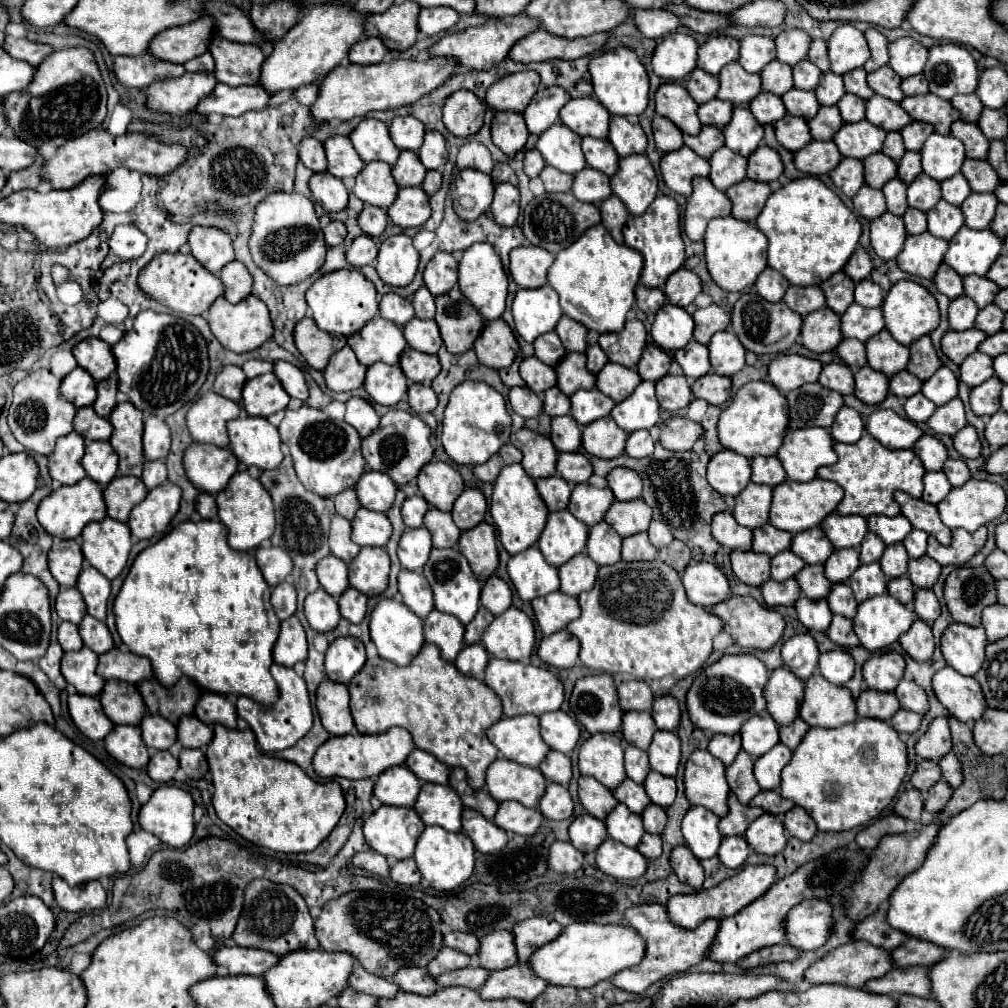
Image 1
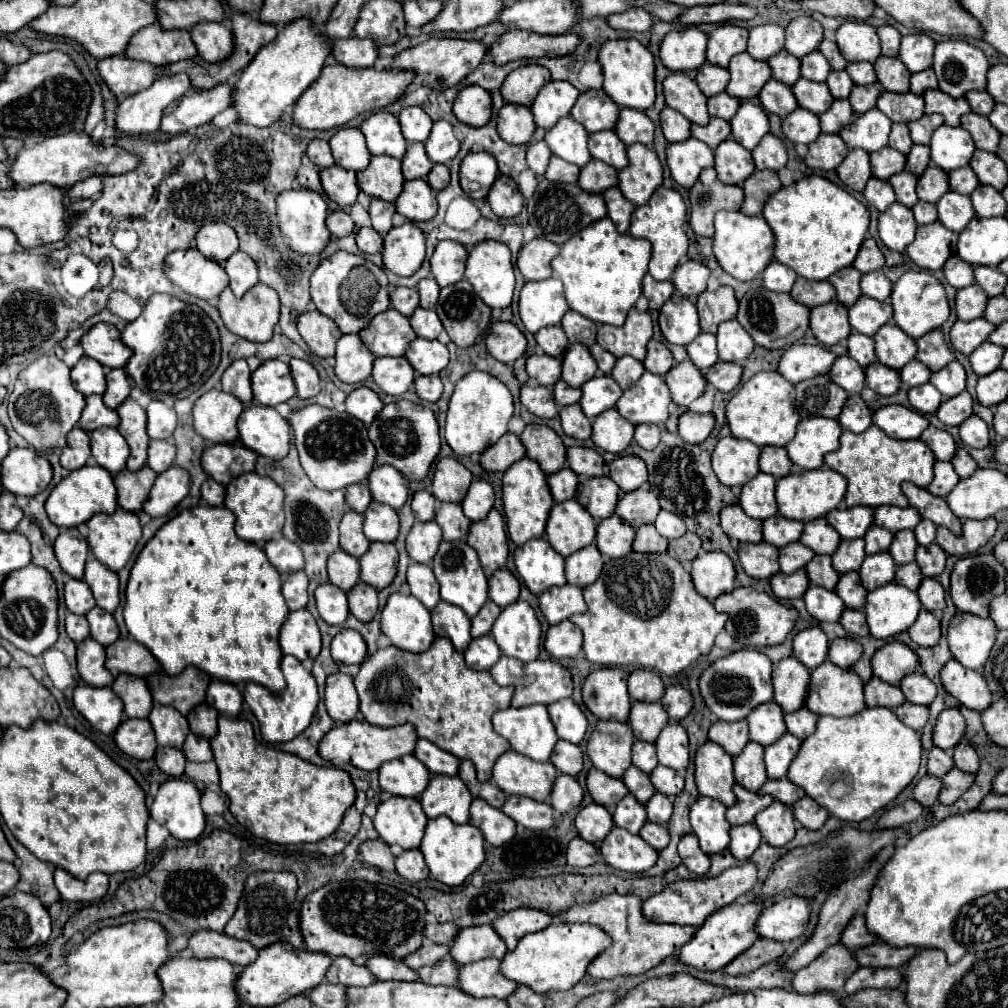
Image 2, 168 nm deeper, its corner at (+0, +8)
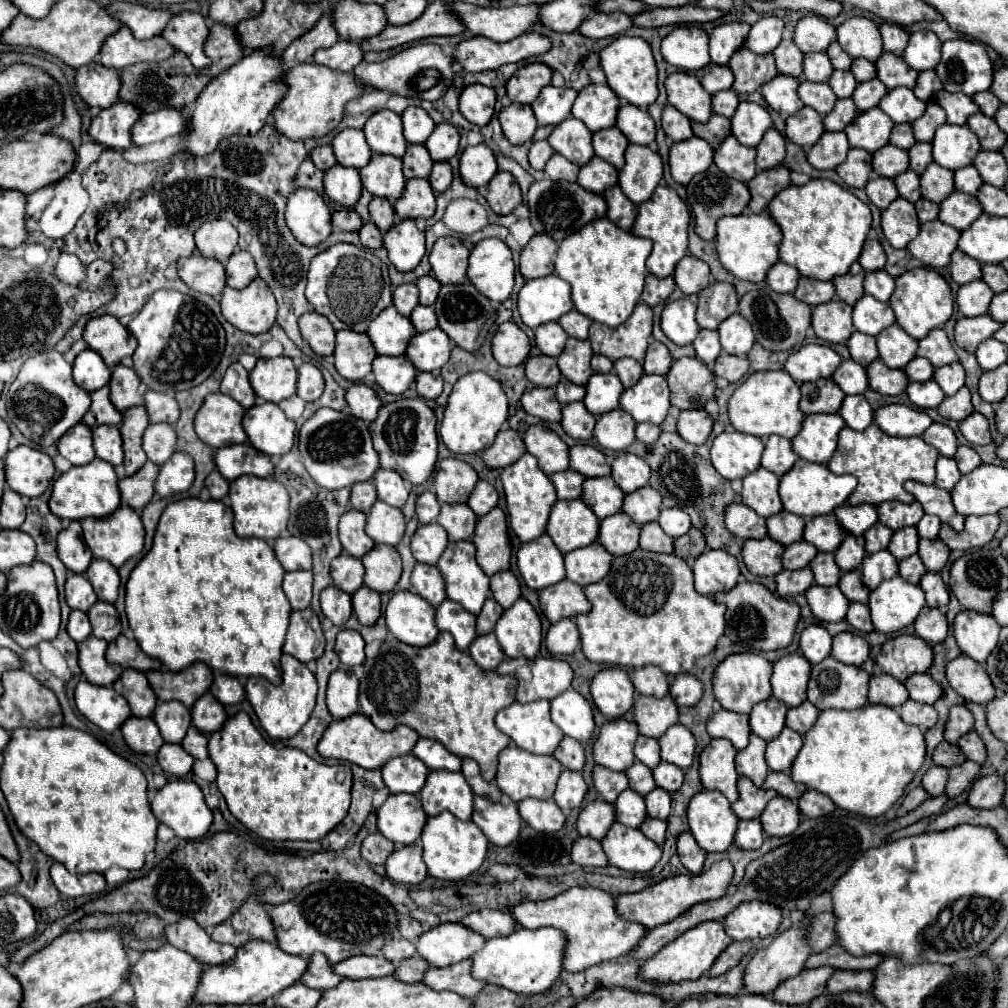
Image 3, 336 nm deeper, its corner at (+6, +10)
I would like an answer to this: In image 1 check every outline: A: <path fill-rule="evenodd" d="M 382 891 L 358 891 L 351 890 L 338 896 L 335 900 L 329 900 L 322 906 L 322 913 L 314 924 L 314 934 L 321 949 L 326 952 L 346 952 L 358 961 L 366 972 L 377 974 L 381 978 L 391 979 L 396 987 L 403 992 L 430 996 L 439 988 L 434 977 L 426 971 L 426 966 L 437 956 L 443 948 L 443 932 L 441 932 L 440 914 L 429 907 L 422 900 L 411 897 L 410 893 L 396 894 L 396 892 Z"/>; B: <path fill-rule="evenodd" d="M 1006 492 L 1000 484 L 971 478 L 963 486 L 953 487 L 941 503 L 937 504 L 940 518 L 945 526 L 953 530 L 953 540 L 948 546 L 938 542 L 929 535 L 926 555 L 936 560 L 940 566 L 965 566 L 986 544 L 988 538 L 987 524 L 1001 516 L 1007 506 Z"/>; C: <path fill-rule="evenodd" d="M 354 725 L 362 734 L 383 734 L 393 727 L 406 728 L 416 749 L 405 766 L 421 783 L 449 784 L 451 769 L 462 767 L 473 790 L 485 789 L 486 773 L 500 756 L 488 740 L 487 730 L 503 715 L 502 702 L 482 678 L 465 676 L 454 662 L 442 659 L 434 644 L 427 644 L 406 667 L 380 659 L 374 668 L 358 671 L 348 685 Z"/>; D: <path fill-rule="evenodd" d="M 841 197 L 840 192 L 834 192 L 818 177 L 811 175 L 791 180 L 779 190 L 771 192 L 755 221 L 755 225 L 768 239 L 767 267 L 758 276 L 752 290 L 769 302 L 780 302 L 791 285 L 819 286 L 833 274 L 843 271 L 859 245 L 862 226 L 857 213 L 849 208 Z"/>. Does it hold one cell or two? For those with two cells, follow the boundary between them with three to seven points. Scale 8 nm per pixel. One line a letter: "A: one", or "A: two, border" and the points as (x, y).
A: two, border (424, 967), (400, 967), (391, 978)
B: two, border (986, 525), (982, 525), (974, 531), (962, 527), (953, 530)
C: two, border (416, 747), (431, 752), (450, 769)
D: two, border (767, 267), (769, 266), (779, 271), (790, 285)

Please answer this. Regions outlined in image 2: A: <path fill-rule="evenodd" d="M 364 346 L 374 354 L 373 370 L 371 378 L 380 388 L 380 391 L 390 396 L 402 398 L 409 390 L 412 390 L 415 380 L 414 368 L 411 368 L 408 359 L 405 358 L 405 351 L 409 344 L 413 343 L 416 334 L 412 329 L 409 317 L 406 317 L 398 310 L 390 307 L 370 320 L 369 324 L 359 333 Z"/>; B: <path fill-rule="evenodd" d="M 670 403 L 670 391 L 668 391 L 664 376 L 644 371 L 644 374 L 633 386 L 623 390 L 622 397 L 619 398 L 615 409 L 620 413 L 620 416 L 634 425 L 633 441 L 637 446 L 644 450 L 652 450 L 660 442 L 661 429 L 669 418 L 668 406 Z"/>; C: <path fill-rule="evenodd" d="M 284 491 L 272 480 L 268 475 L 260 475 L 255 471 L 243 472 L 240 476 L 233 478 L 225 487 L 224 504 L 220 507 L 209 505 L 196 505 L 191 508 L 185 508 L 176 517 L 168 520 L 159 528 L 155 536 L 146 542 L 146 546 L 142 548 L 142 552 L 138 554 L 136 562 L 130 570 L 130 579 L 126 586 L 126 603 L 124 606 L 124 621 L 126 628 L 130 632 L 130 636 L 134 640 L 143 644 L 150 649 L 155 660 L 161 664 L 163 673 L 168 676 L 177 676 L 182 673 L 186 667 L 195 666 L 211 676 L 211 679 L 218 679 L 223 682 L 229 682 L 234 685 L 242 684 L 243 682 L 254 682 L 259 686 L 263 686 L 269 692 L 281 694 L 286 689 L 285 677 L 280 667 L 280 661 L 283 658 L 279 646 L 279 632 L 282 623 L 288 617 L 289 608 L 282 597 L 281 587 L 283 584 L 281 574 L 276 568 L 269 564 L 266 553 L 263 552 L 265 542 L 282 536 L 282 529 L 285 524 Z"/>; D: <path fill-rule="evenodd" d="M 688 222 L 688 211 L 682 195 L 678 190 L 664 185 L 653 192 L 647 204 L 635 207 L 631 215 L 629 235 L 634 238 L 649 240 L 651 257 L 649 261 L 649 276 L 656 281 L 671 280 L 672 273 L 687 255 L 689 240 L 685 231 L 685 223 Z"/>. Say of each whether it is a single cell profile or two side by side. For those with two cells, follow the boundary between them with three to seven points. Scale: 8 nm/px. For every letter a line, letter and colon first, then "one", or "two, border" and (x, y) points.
A: two, border (404, 356), (389, 356), (375, 357)
B: two, border (634, 426), (638, 423), (655, 423), (662, 426)
C: two, border (222, 505), (227, 507), (234, 515), (234, 532), (245, 541), (252, 541), (261, 546)
D: one

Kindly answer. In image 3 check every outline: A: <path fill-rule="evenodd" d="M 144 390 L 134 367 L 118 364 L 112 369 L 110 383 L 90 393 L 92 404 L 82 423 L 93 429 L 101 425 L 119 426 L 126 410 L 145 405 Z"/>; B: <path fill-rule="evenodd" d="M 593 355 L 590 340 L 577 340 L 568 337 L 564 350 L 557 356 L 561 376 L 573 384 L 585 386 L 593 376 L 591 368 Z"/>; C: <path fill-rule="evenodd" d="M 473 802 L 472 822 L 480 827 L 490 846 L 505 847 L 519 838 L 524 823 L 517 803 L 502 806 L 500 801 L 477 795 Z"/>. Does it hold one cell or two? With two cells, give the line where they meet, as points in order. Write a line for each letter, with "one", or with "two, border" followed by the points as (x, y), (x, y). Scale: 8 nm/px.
A: two, border (108, 385), (111, 403), (123, 412)
B: one
C: one

